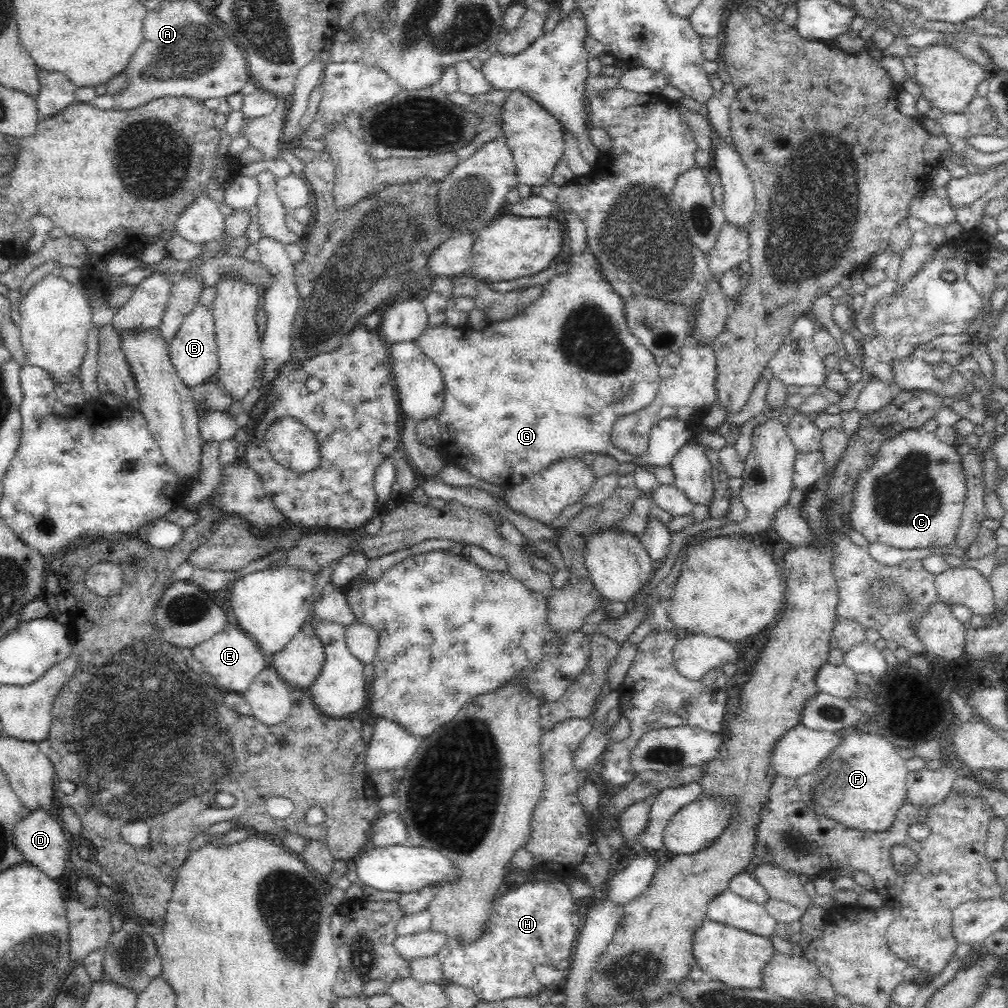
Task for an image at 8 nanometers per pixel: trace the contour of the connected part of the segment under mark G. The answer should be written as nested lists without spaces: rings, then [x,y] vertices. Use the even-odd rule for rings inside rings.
[[[586,250],[583,253],[576,253],[568,258],[572,264],[565,274],[558,274],[552,277],[544,286],[542,294],[532,301],[518,316],[514,318],[490,322],[488,326],[480,330],[474,330],[470,326],[462,326],[456,328],[442,323],[439,326],[429,326],[415,340],[416,346],[422,349],[422,353],[432,361],[442,375],[442,383],[444,383],[444,398],[442,398],[442,408],[438,410],[437,421],[439,422],[440,441],[438,448],[446,458],[446,462],[452,463],[460,468],[468,470],[472,476],[479,478],[484,482],[502,486],[507,489],[511,485],[517,485],[524,482],[529,476],[539,473],[545,469],[550,462],[564,458],[566,456],[582,457],[586,452],[594,452],[594,454],[607,454],[613,456],[618,462],[632,464],[654,464],[656,467],[668,466],[674,454],[682,448],[684,442],[690,440],[692,428],[685,420],[676,418],[675,416],[666,416],[662,420],[658,420],[652,425],[649,432],[647,449],[643,456],[636,457],[620,450],[611,441],[611,429],[614,423],[626,414],[632,414],[636,410],[640,410],[648,406],[658,394],[661,376],[659,375],[659,366],[654,362],[655,357],[640,341],[630,333],[626,321],[624,321],[624,307],[622,307],[622,297],[610,287],[610,283],[606,283],[602,279],[600,268],[602,267],[594,253]],[[580,368],[594,372],[598,376],[580,376]]]

